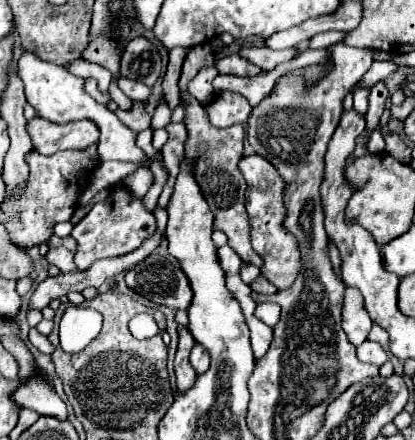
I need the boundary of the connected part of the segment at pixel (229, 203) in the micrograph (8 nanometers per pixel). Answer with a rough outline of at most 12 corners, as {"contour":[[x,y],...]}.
{"contour":[[187,103],[185,155],[215,229],[243,263],[251,249],[245,211],[243,125],[217,129],[203,105]]}

